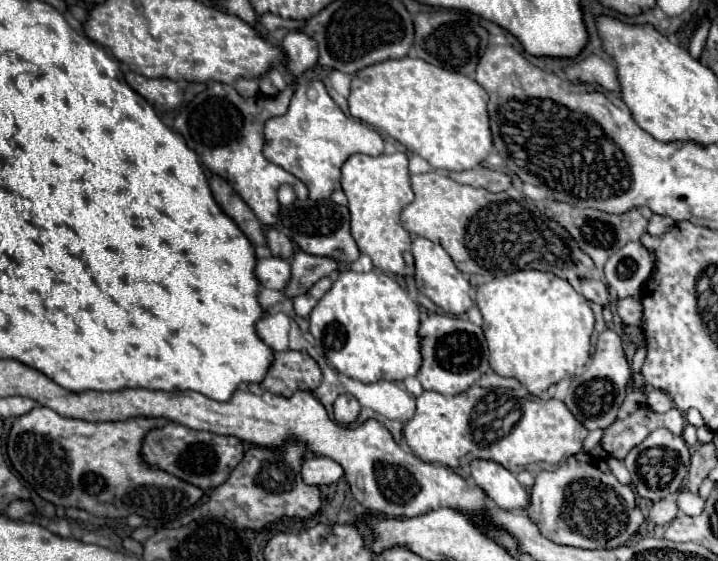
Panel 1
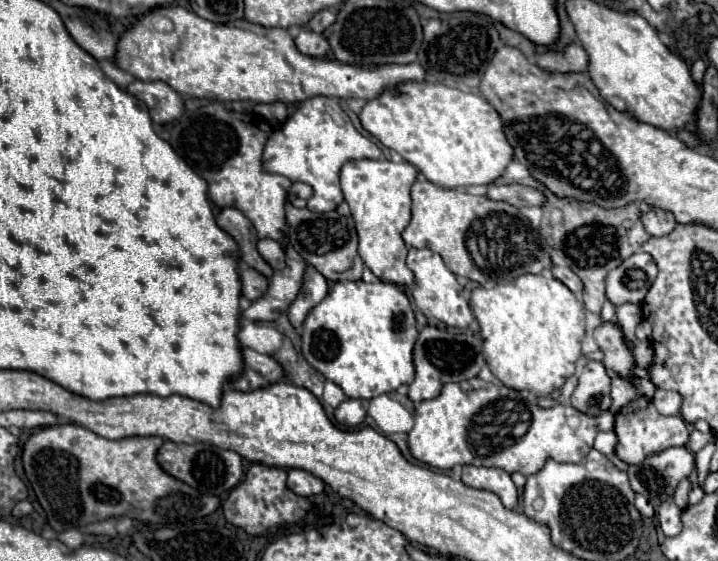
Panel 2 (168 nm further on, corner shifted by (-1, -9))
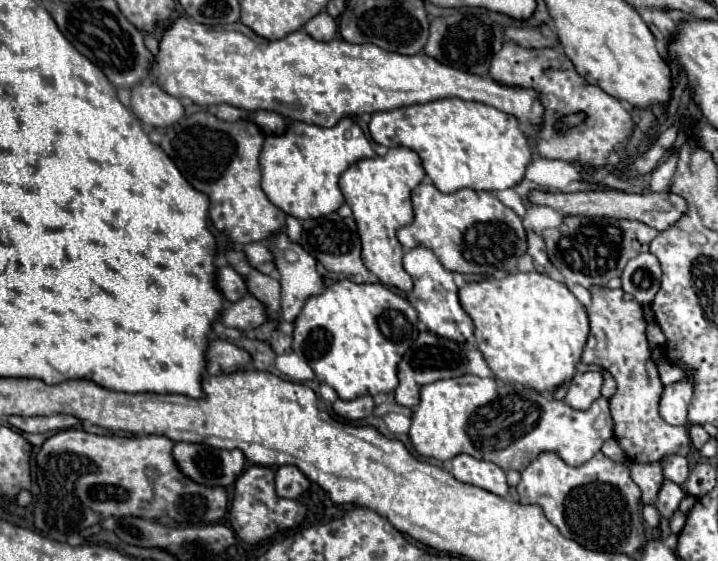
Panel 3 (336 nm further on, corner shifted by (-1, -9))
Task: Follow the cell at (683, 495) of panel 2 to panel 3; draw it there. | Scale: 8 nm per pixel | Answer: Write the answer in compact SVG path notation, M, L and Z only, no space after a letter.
M666 456L660 460L664 478L676 482L676 484L684 484L686 482L686 474L688 470L688 460L684 456Z

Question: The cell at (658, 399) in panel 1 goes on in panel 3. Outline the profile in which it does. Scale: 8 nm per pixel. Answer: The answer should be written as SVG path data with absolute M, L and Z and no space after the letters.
M680 380L674 384L668 384L664 388L662 400L660 400L660 414L668 424L684 424L686 422L686 412L688 404L694 394L694 382L690 384L688 380Z

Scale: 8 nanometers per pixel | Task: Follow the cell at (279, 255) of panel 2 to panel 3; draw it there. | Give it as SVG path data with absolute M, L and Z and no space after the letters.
M252 242L242 246L242 252L248 258L248 264L252 268L256 268L262 274L274 274L274 258L270 254L270 250L266 250L266 246L262 242Z

